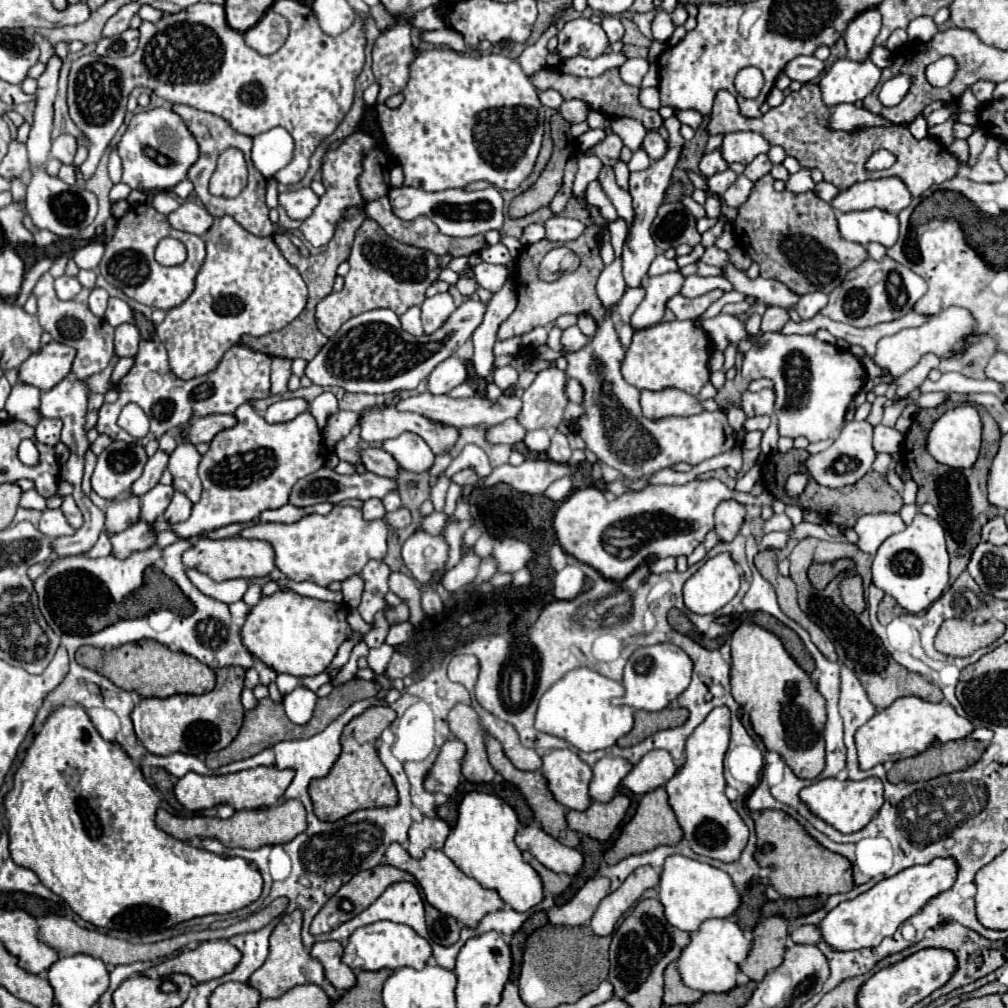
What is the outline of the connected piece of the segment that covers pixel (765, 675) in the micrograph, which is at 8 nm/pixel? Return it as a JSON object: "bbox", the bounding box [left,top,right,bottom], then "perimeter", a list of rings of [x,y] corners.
{"bbox":[730,622,826,780],"perimeter":[[[744,622],[732,634],[730,646],[732,646],[730,694],[748,712],[752,730],[762,738],[766,750],[780,754],[798,778],[814,780],[824,770],[824,752],[826,750],[822,746],[822,730],[824,730],[824,722],[826,722],[826,708],[824,708],[826,700],[818,694],[810,676],[794,662],[794,658],[784,650],[782,642],[772,632],[760,628],[752,622]]]}

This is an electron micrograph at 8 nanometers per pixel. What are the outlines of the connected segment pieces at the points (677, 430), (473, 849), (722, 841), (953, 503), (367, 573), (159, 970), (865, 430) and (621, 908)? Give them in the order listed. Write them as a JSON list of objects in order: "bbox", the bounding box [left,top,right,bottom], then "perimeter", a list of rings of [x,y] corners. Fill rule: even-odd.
[{"bbox":[546,258,736,480],"perimeter":[[[616,258],[598,278],[598,298],[606,310],[606,316],[596,322],[596,334],[588,340],[588,344],[584,344],[578,352],[568,352],[560,342],[563,331],[555,326],[549,331],[546,344],[552,350],[564,352],[564,358],[568,360],[566,374],[576,378],[584,388],[584,414],[574,422],[574,434],[578,434],[604,464],[620,470],[630,480],[670,468],[676,462],[696,466],[702,460],[732,450],[736,446],[736,432],[728,424],[724,412],[704,410],[702,414],[690,418],[664,418],[662,422],[652,422],[642,416],[640,390],[630,386],[620,374],[624,348],[612,320],[612,308],[620,302],[624,292],[626,284],[622,278],[622,258]]]},{"bbox":[444,792,542,912],"perimeter":[[[468,792],[458,806],[458,820],[444,842],[444,854],[482,888],[496,890],[500,898],[518,912],[526,912],[542,902],[542,880],[536,870],[522,860],[514,844],[518,830],[516,812],[498,796],[486,792]]]},{"bbox":[666,706,748,862],"perimeter":[[[718,706],[688,736],[684,748],[686,762],[666,784],[670,806],[684,830],[684,840],[696,854],[716,858],[722,862],[738,860],[748,842],[746,824],[732,808],[730,800],[724,796],[726,782],[722,774],[722,762],[728,750],[728,740],[730,740],[730,710],[726,706]]]},{"bbox":[900,406,1002,582],"perimeter":[[[944,406],[920,410],[912,418],[912,426],[910,426],[910,430],[904,438],[904,446],[900,450],[900,462],[908,468],[908,472],[912,472],[912,478],[918,484],[916,504],[922,506],[924,502],[932,502],[940,514],[938,522],[942,524],[944,532],[946,532],[946,544],[948,544],[948,554],[950,554],[950,582],[954,582],[966,570],[972,550],[980,542],[982,526],[990,518],[996,516],[996,508],[990,506],[990,502],[986,500],[986,474],[988,474],[988,466],[992,464],[992,458],[998,452],[998,442],[1002,438],[1002,432],[1000,432],[998,424],[994,422],[994,418],[986,412],[986,408],[976,406],[976,410],[980,412],[980,418],[982,418],[982,426],[984,426],[982,428],[982,450],[980,450],[976,464],[966,470],[942,466],[942,464],[934,462],[934,458],[930,458],[930,454],[926,454],[926,448],[924,448],[926,434],[930,432],[930,426],[934,424],[934,420],[938,416],[942,416],[942,410],[944,410]]]},{"bbox":[358,560,390,624],"perimeter":[[[370,560],[360,572],[360,578],[364,580],[364,594],[358,612],[368,624],[372,622],[378,610],[386,608],[384,596],[388,594],[388,576],[390,576],[390,568],[380,560]]]},{"bbox":[142,940,242,982],"perimeter":[[[224,940],[214,942],[202,942],[194,950],[182,950],[174,958],[162,960],[160,964],[144,970],[142,974],[148,978],[160,978],[166,974],[188,974],[196,982],[208,982],[212,978],[220,978],[222,974],[228,974],[234,970],[234,966],[240,962],[242,954]]]},{"bbox":[804,420,876,488],"perimeter":[[[864,420],[864,422],[846,422],[840,436],[834,440],[834,444],[820,452],[820,454],[812,454],[804,460],[804,466],[808,470],[808,474],[820,484],[820,486],[828,486],[828,488],[842,488],[848,484],[858,482],[872,466],[876,458],[876,452],[872,448],[872,426]]]},{"bbox":[590,866,658,936],"perimeter":[[[640,866],[636,868],[618,890],[610,892],[602,902],[598,904],[598,910],[594,912],[590,920],[590,928],[598,936],[612,934],[616,922],[620,916],[642,896],[644,890],[658,884],[658,872],[652,866]]]}]

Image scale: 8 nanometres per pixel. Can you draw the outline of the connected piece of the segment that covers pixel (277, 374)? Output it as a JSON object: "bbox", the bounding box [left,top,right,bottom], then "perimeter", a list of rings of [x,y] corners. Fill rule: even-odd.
{"bbox":[272,358,292,394],"perimeter":[[[272,358],[272,394],[284,394],[288,390],[290,376],[292,376],[292,360]]]}

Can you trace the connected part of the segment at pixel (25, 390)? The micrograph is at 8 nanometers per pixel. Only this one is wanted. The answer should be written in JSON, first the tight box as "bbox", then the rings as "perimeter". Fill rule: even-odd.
{"bbox":[4,384,42,426],"perimeter":[[[14,384],[4,410],[8,412],[8,416],[12,416],[14,420],[20,420],[28,426],[38,426],[38,422],[42,420],[40,416],[40,390],[28,384]]]}

